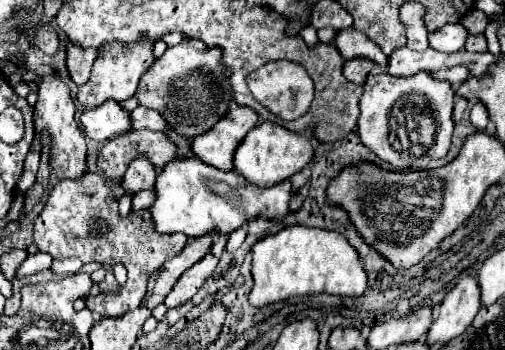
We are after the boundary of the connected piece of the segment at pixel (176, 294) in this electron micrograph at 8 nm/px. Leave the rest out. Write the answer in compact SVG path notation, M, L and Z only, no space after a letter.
M220 235L216 237L214 245L210 247L210 251L204 255L204 259L200 259L200 263L194 263L188 271L184 271L184 275L176 281L174 289L168 293L164 305L168 309L174 309L174 307L180 307L184 305L186 301L190 301L196 291L202 287L202 283L214 273L216 265L218 265L218 259L220 255L224 253L224 247L226 247L226 241L228 237L226 235Z

